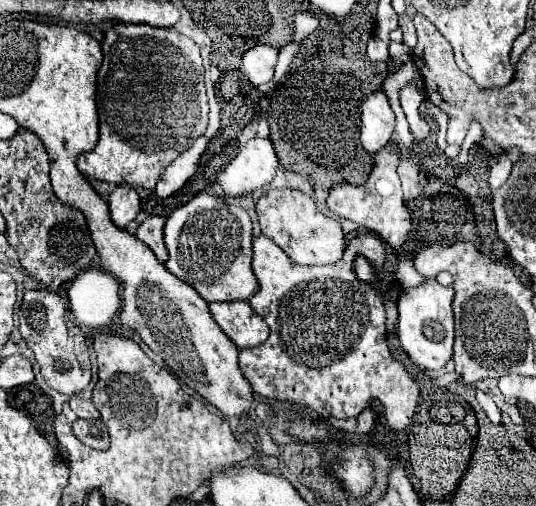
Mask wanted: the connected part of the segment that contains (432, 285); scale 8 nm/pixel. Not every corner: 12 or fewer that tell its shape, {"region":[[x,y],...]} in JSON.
{"region":[[453,287],[399,295],[397,335],[413,363],[453,357]]}

